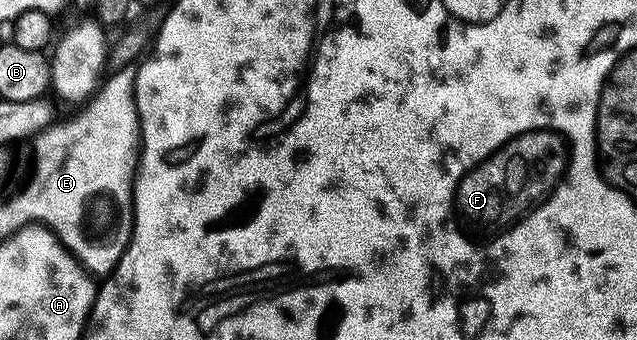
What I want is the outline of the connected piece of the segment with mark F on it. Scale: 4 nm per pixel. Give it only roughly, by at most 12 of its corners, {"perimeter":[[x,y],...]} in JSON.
{"perimeter":[[526,124],[478,156],[446,224],[490,248],[574,168],[574,136]]}

